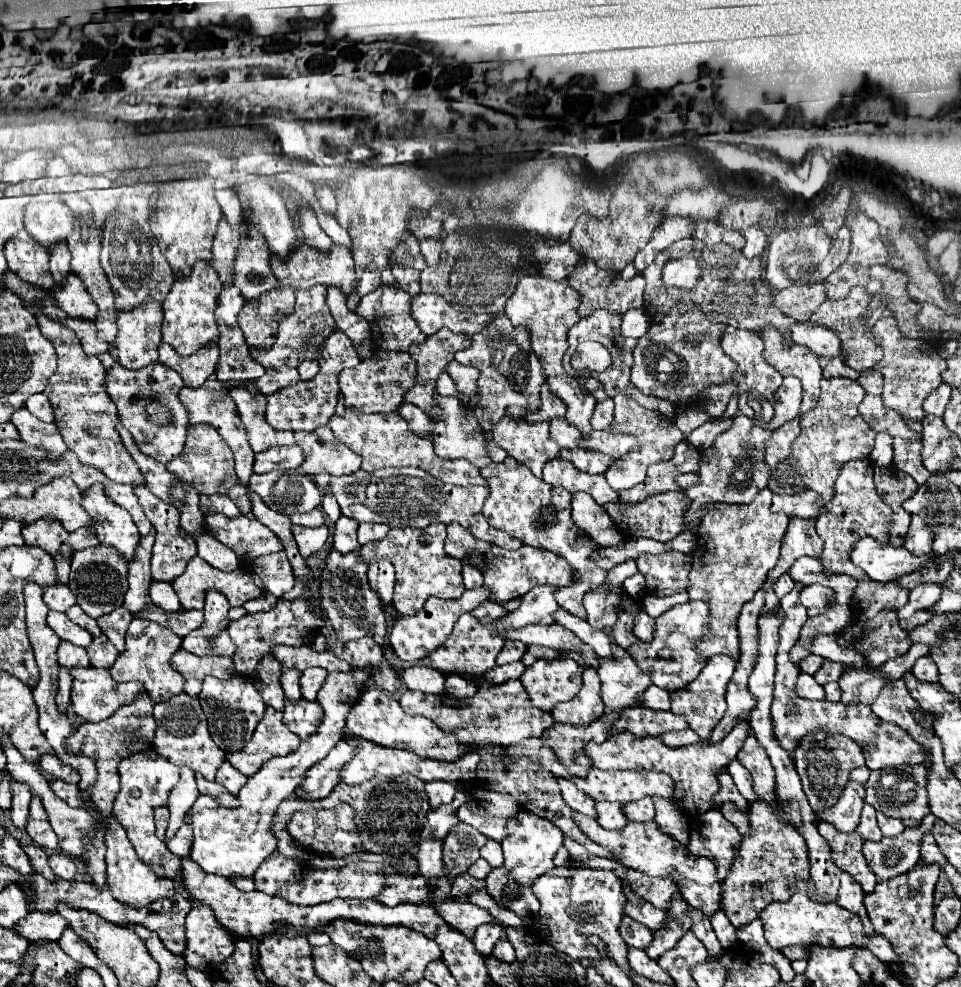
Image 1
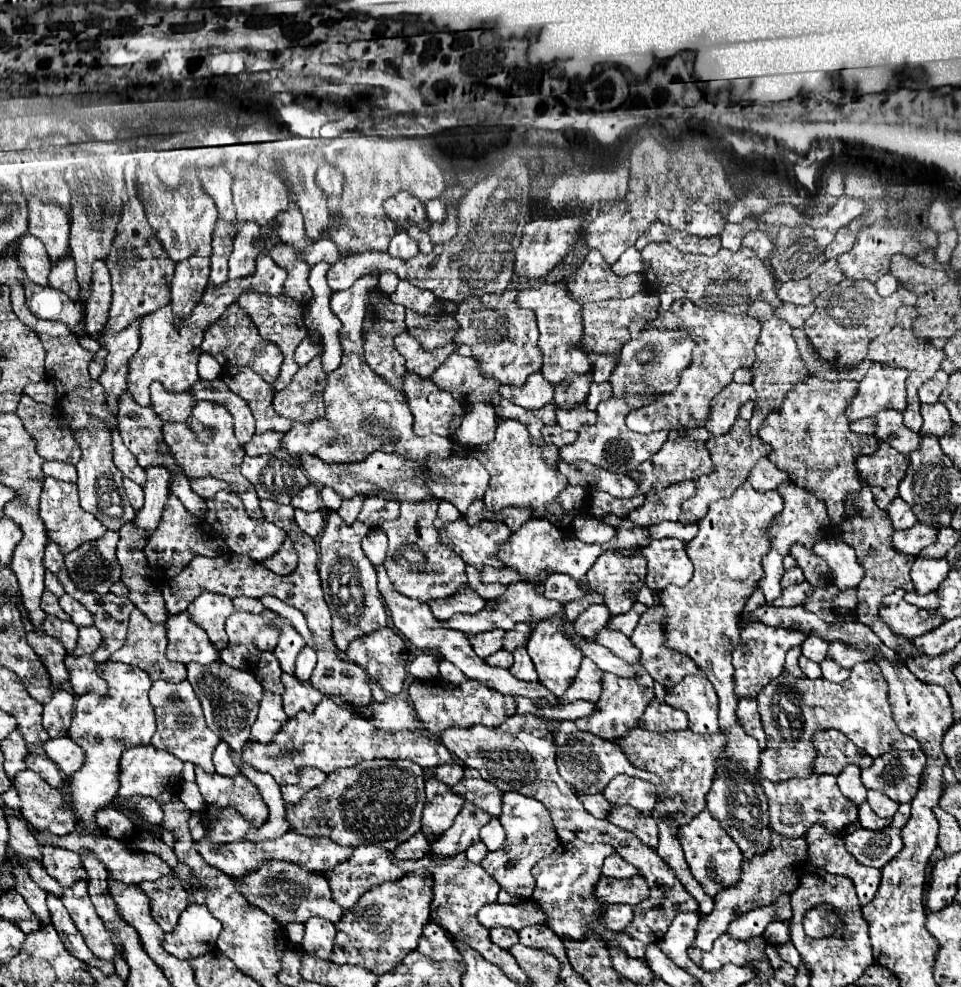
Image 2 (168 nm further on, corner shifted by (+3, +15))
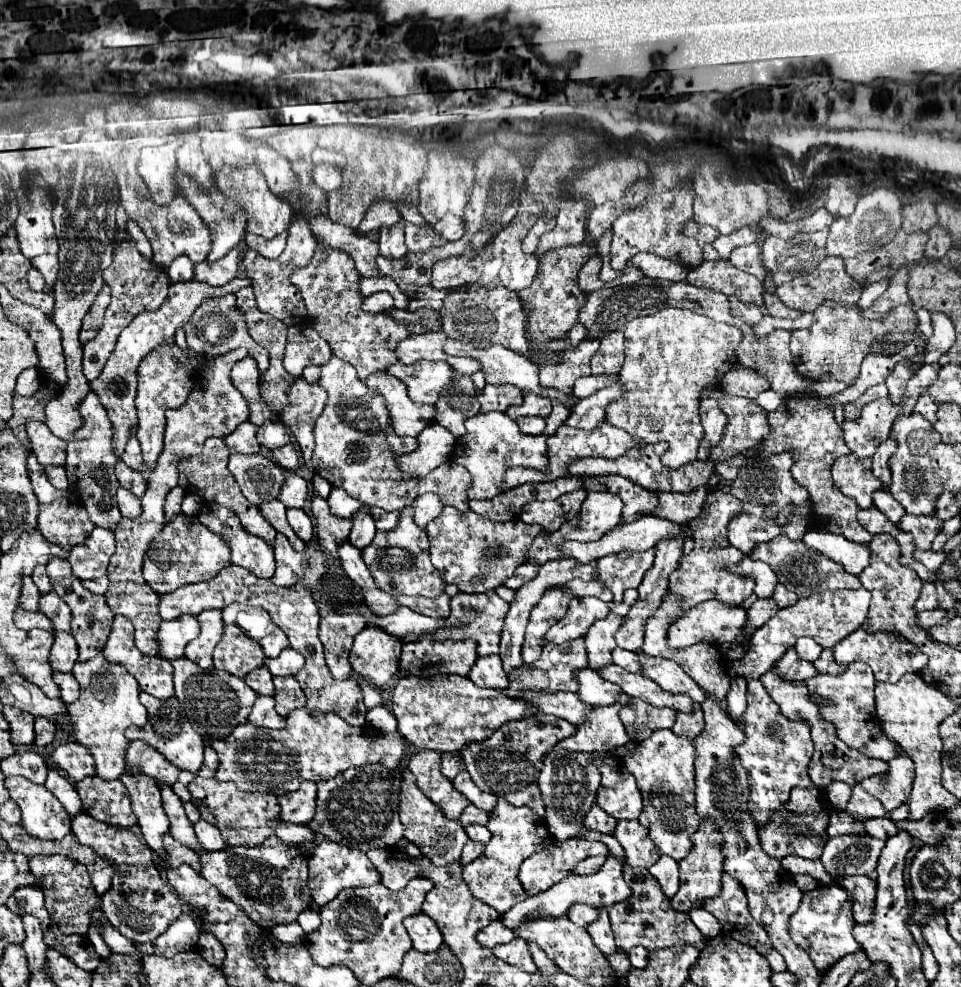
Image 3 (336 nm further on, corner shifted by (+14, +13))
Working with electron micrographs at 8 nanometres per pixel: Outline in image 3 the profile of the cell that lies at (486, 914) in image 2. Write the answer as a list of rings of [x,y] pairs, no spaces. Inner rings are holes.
[[[607,855],[607,861],[603,863],[601,871],[597,871],[597,873],[593,873],[593,875],[589,875],[589,877],[569,875],[569,877],[561,879],[561,883],[555,883],[551,889],[547,889],[547,891],[543,891],[543,893],[539,893],[539,895],[535,895],[535,897],[529,897],[529,899],[525,899],[525,901],[521,901],[521,903],[517,903],[511,911],[507,911],[507,913],[501,917],[501,921],[503,921],[509,929],[513,929],[513,927],[521,925],[521,923],[523,923],[531,913],[535,913],[535,911],[545,911],[545,913],[549,913],[549,915],[553,915],[553,917],[561,917],[561,915],[565,915],[565,911],[567,911],[573,903],[585,903],[585,905],[591,905],[591,907],[607,907],[607,909],[609,909],[609,907],[613,907],[615,903],[625,901],[625,899],[631,895],[631,889],[629,889],[629,885],[627,885],[625,879],[623,879],[621,869],[623,869],[621,859],[617,859],[615,855]]]

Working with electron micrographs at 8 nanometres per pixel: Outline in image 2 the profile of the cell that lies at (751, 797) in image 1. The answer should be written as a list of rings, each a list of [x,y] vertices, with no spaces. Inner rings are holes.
[[[758,775],[758,781],[764,789],[764,795],[770,803],[770,825],[776,833],[782,833],[786,837],[802,837],[814,823],[824,823],[830,833],[842,831],[844,827],[852,825],[852,821],[858,819],[858,807],[854,801],[842,795],[836,775],[810,775],[808,779],[788,779],[780,783],[762,781]]]

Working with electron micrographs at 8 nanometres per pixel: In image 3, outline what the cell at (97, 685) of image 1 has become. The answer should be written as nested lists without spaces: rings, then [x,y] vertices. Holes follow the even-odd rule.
[[[53,673],[53,681],[59,685],[61,699],[65,703],[77,701],[77,697],[79,697],[79,683],[75,681],[75,677],[71,673]]]

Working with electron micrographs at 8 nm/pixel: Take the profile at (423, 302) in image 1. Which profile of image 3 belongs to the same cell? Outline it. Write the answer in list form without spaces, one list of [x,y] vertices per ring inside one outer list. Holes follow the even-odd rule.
[[[373,293],[369,297],[363,299],[363,311],[369,311],[369,313],[379,313],[383,309],[393,309],[393,299],[389,293]]]

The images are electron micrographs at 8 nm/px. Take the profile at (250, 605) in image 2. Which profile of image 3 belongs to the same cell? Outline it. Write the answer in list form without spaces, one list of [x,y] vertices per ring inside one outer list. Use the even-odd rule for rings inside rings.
[[[233,603],[223,609],[223,623],[241,627],[245,635],[249,635],[263,647],[267,657],[277,657],[283,649],[289,647],[287,635],[271,621],[267,611],[263,611],[261,607]]]

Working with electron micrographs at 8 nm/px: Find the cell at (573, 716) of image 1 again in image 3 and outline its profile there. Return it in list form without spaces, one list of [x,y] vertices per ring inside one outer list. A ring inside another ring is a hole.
[[[589,669],[577,671],[577,679],[579,679],[577,695],[585,703],[595,705],[595,707],[609,705],[609,703],[613,703],[613,699],[617,699],[617,695],[623,693],[617,685],[601,679],[601,675],[597,675],[595,671],[589,671]]]

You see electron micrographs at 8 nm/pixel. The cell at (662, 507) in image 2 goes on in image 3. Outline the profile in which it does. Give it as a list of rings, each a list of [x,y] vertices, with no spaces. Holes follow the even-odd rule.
[[[701,487],[693,493],[659,493],[659,507],[653,515],[673,523],[691,523],[705,503],[709,489]]]

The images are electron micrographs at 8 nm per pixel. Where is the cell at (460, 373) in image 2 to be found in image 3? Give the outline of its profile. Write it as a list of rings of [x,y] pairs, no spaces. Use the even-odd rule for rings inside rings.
[[[397,361],[387,369],[387,373],[407,385],[413,401],[425,405],[435,405],[443,387],[451,383],[451,367],[445,361],[421,361],[413,365],[403,365]]]

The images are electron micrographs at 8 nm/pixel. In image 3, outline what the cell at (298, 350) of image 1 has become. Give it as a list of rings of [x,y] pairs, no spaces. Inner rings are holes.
[[[235,295],[215,297],[215,299],[207,299],[205,303],[201,303],[201,307],[197,307],[193,317],[185,325],[185,333],[187,333],[187,345],[193,347],[203,359],[213,359],[217,355],[225,355],[227,351],[245,347],[251,353],[251,357],[259,363],[261,373],[269,365],[269,355],[267,355],[266,349],[253,341],[245,327],[245,319],[241,315],[241,311],[235,307]]]

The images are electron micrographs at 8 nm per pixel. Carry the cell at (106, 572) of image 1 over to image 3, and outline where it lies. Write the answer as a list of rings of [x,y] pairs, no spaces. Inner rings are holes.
[[[95,527],[95,531],[69,553],[69,563],[79,579],[97,579],[107,573],[109,557],[115,551],[115,535],[109,529]]]

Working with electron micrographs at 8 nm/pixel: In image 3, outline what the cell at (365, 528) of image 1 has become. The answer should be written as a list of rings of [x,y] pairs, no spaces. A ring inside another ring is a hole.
[[[369,507],[371,509],[371,515],[377,523],[377,529],[383,529],[383,531],[389,531],[393,527],[397,527],[399,523],[399,511],[383,511],[379,507]]]

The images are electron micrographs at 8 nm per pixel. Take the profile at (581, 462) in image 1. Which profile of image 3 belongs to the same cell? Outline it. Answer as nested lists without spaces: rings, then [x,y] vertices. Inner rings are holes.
[[[541,417],[517,419],[517,425],[519,425],[521,433],[529,433],[529,435],[541,435],[545,431],[545,419],[541,419]]]

